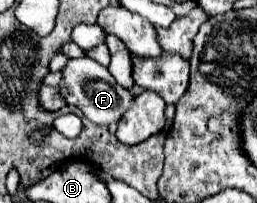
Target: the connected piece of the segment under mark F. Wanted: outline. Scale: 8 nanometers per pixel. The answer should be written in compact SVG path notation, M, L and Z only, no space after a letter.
M90 57L70 59L66 63L66 67L60 69L60 73L62 73L62 81L56 85L56 89L62 95L62 99L66 101L66 105L78 107L84 113L84 117L94 121L94 123L100 123L100 125L118 123L134 101L130 91L120 87L116 83L116 79L112 79L110 71L106 67L102 67L100 63L96 63L94 59L90 59Z

